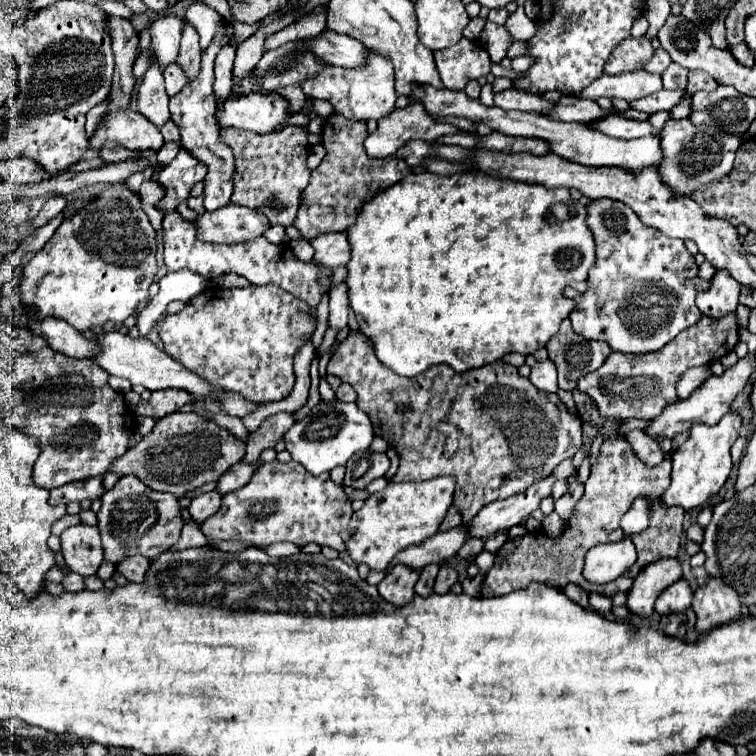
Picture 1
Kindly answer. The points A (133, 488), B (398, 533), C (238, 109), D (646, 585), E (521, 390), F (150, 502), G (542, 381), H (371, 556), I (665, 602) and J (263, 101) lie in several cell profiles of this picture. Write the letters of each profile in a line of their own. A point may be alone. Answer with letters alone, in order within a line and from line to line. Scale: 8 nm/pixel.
A F
B H
C J
D
E
G
I

